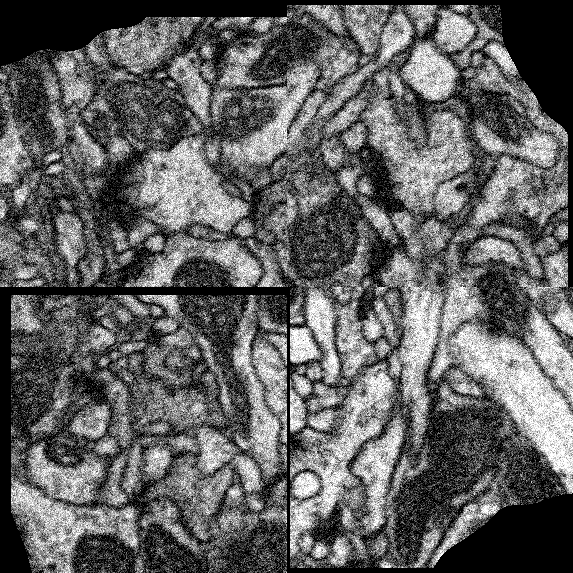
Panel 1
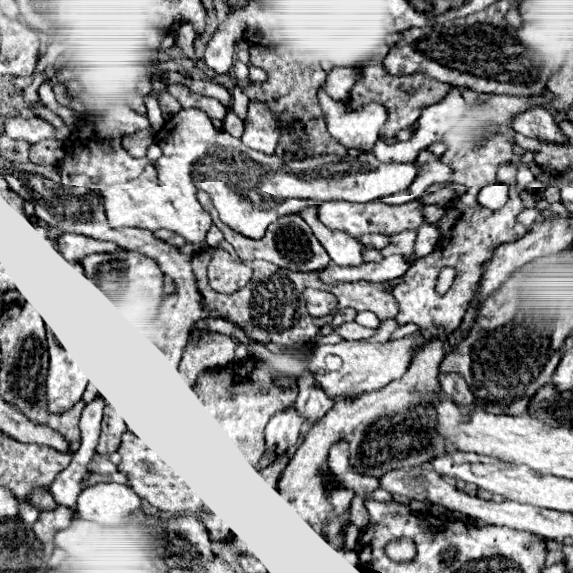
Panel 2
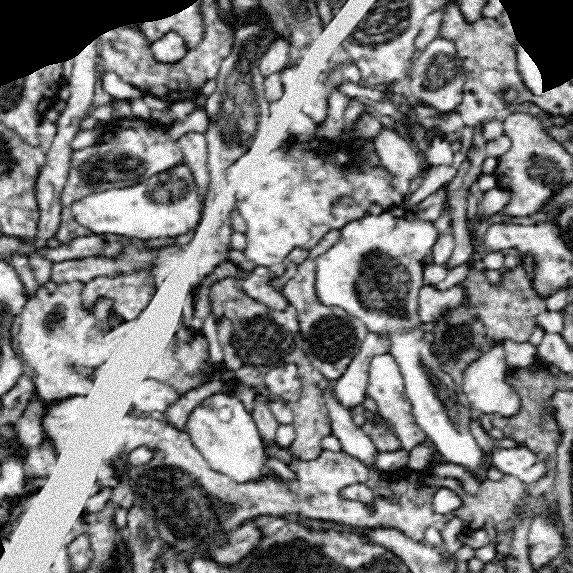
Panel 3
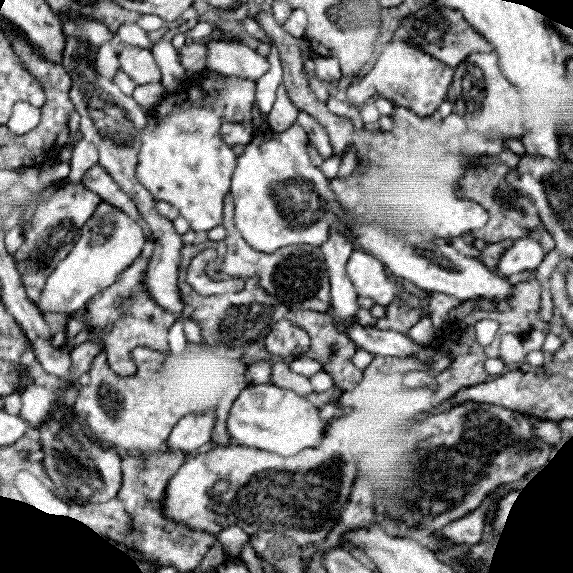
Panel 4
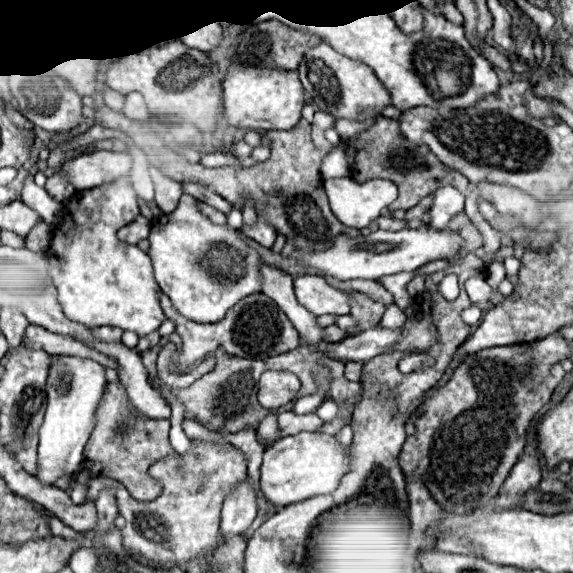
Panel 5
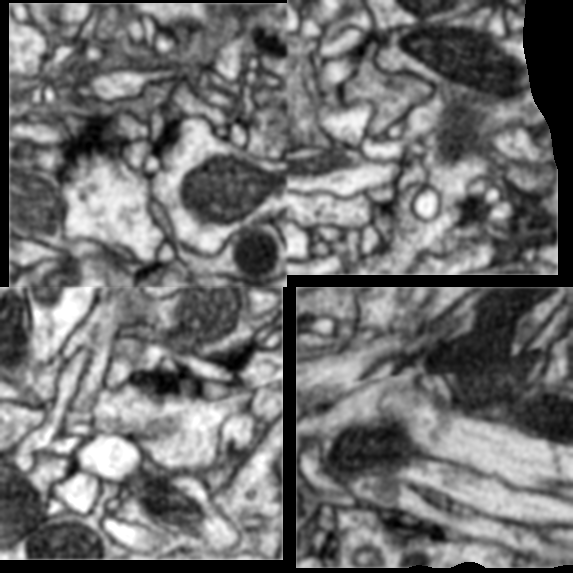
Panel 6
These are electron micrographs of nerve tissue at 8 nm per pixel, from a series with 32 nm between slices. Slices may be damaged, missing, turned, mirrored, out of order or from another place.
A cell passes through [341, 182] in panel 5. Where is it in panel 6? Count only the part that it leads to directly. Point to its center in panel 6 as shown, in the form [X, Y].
[348, 126]

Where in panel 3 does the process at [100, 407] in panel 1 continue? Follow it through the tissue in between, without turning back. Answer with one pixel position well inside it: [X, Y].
[555, 303]

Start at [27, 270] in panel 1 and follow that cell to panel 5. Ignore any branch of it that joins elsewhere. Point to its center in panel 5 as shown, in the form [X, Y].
[113, 100]

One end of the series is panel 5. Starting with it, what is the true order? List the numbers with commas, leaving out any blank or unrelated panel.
5, 4, 3, 2, 6, 1

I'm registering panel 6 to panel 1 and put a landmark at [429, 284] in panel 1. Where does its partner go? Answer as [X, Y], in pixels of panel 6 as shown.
[324, 394]

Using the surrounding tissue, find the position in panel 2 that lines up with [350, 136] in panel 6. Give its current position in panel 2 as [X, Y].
[362, 141]

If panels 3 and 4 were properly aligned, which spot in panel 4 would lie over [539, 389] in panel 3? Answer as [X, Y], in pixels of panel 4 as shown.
[489, 184]

